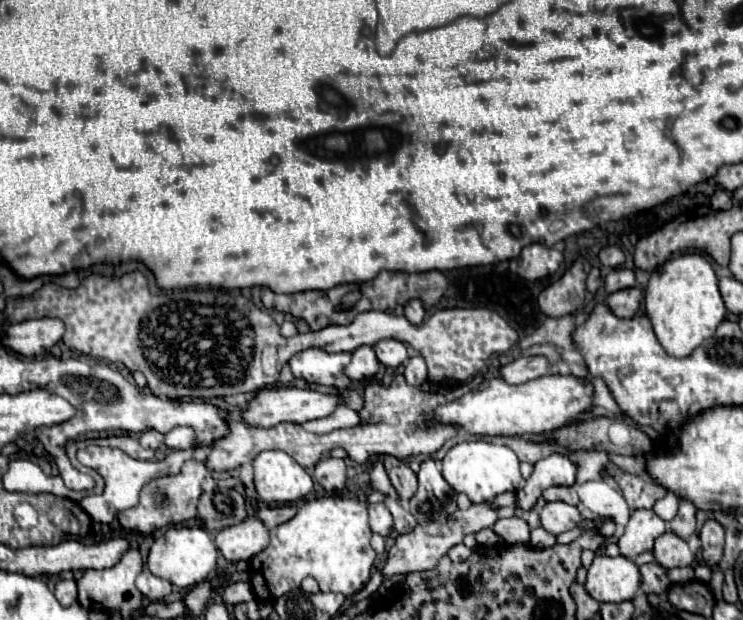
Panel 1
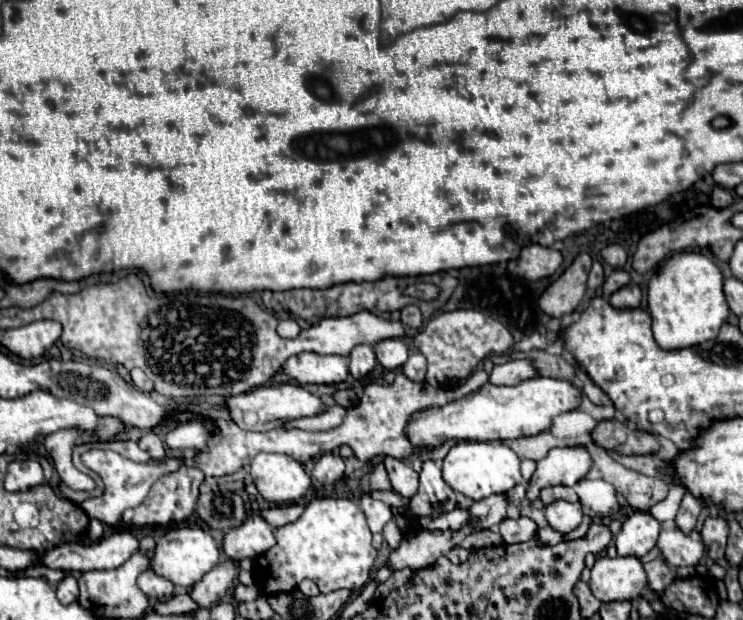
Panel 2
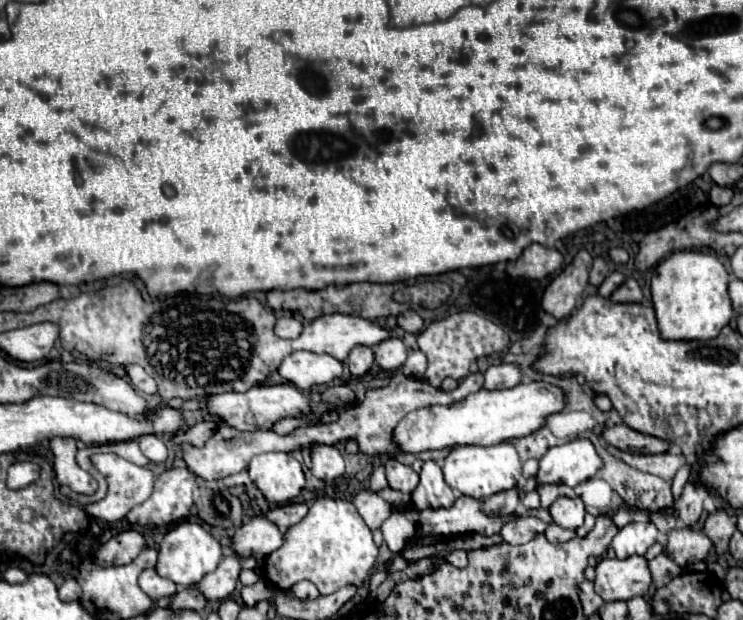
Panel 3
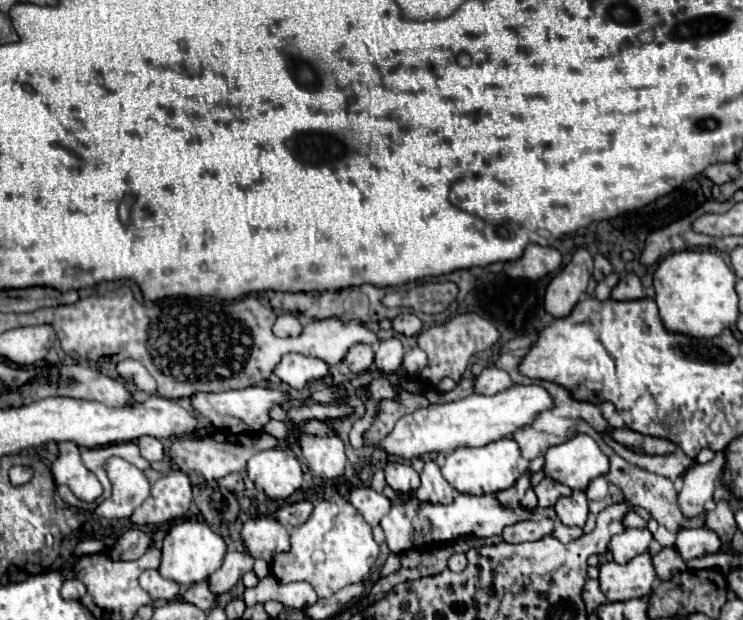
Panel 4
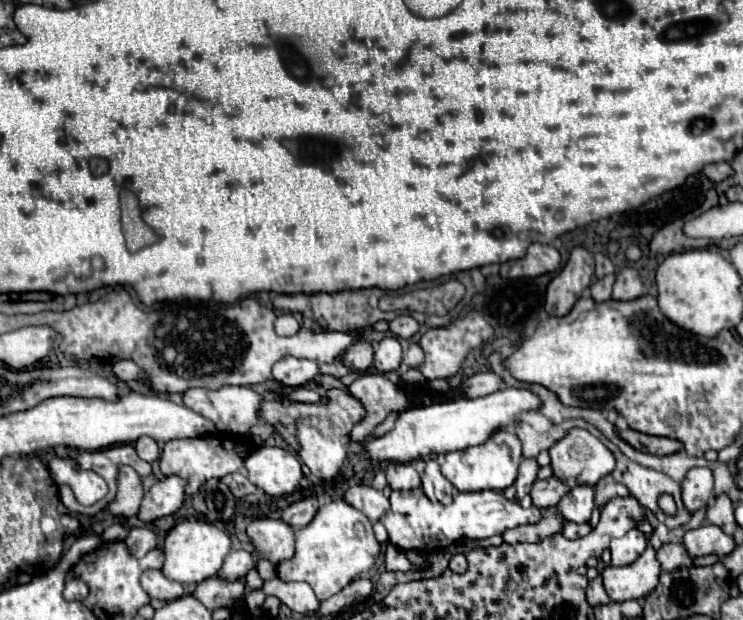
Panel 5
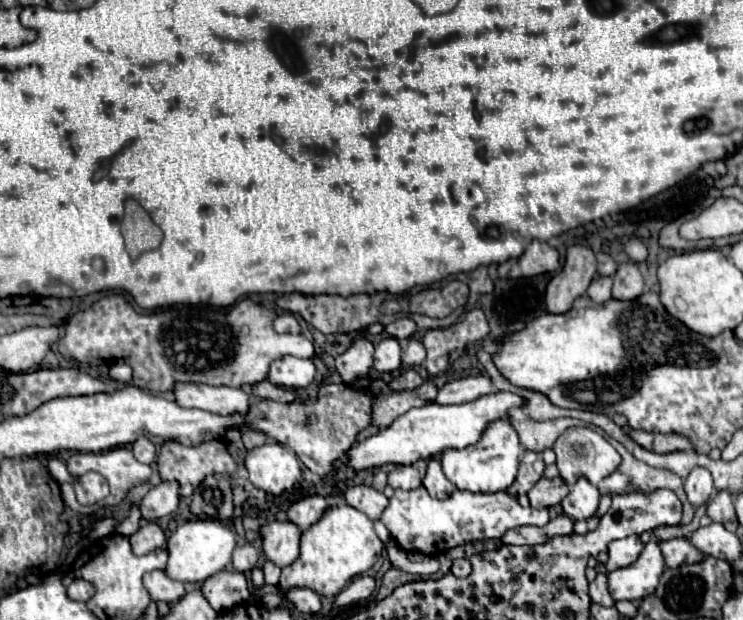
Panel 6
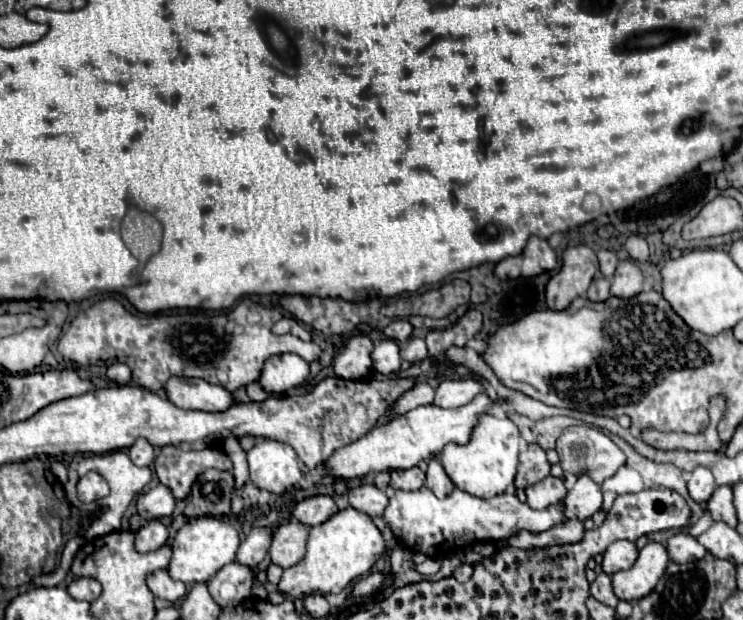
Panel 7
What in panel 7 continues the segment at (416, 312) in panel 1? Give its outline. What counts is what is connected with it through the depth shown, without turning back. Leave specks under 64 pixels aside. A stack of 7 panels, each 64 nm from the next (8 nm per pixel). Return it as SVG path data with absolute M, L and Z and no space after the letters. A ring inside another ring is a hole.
M394 320L394 322L390 322L382 332L384 332L386 338L390 338L390 340L406 342L406 340L412 336L412 326L410 326L408 320Z

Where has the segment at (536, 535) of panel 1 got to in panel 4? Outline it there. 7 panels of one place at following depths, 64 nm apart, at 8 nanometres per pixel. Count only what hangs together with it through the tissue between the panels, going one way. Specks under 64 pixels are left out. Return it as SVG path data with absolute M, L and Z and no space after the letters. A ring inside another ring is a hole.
M556 520L556 528L554 528L554 536L560 542L572 542L576 538L580 538L584 534L584 530L580 526L566 526L560 520Z

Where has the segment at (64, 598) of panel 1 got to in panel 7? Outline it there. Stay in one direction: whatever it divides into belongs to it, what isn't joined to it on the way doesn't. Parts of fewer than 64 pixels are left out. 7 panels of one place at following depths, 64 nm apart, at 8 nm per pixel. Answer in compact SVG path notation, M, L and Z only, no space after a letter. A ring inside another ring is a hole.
M74 578L72 584L68 586L68 594L74 600L86 600L86 602L94 602L102 592L102 586L98 580L94 578Z

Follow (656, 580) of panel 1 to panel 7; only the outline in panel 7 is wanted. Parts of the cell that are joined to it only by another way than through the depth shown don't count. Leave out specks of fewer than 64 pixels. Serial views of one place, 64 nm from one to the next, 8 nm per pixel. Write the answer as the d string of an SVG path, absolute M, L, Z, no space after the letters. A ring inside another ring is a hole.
M676 534L666 542L668 554L672 554L672 560L678 564L686 564L692 560L700 560L706 554L706 548L690 534Z

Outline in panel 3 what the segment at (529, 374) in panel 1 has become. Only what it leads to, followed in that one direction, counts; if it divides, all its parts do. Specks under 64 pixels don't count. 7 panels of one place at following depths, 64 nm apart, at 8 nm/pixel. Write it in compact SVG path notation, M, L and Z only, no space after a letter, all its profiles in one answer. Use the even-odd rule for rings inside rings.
M512 364L490 366L484 372L484 390L502 390L512 388L520 382L520 370Z

